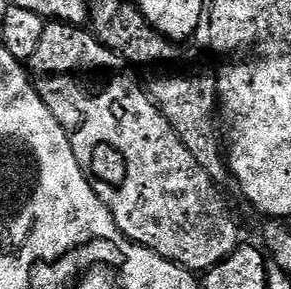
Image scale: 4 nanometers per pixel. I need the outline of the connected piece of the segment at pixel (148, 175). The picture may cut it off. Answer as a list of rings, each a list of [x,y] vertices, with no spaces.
[[[50,23],[40,36],[28,69],[40,99],[48,111],[52,111],[60,127],[70,134],[70,146],[90,186],[108,207],[116,227],[129,241],[191,271],[211,269],[234,253],[240,244],[238,229],[225,203],[210,193],[216,189],[215,182],[211,181],[204,167],[196,163],[192,151],[184,147],[174,128],[167,123],[166,116],[150,100],[149,92],[138,86],[137,79],[133,77],[135,74],[118,54],[85,28]]]

